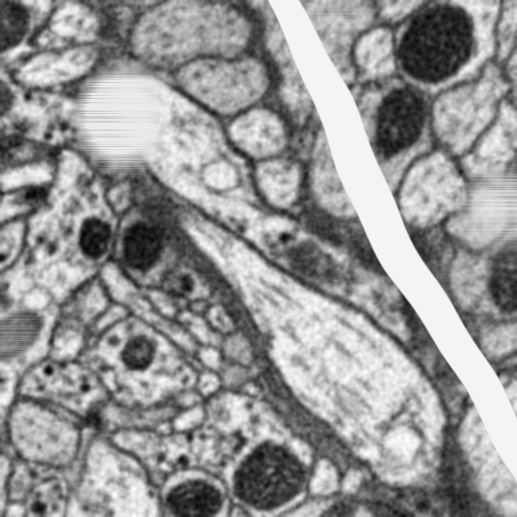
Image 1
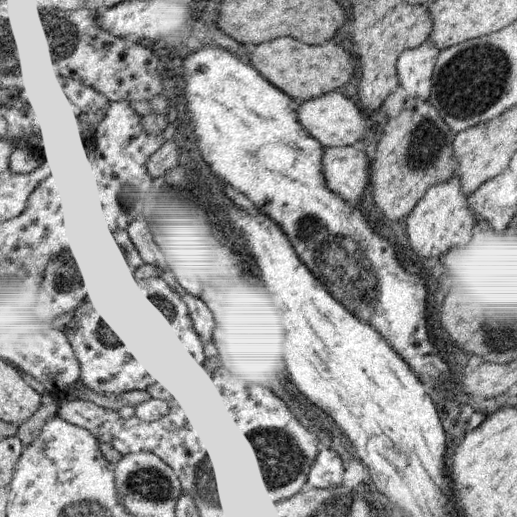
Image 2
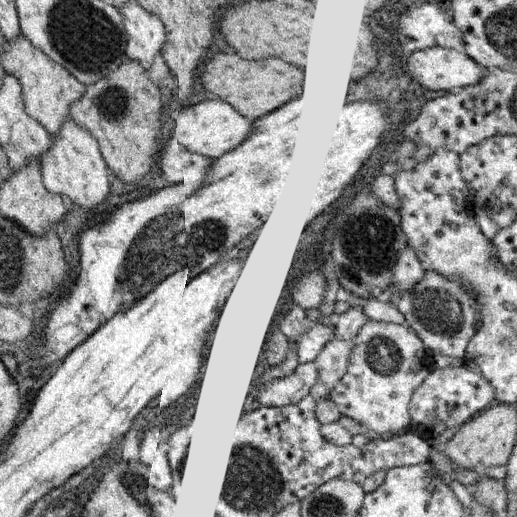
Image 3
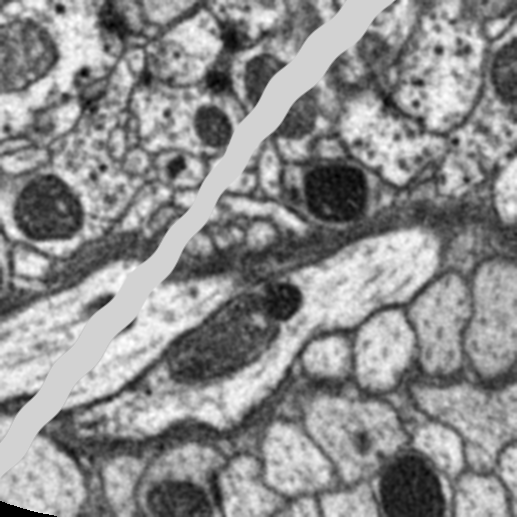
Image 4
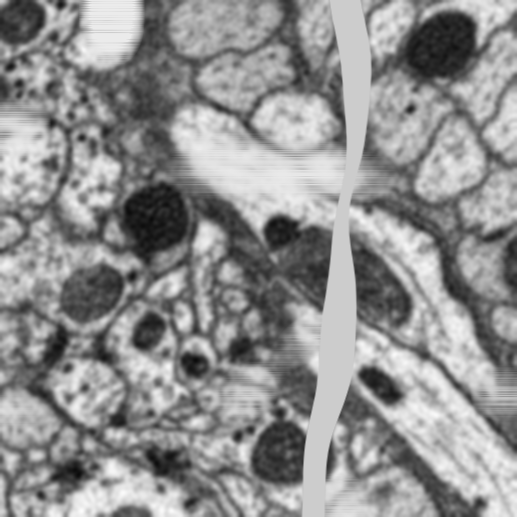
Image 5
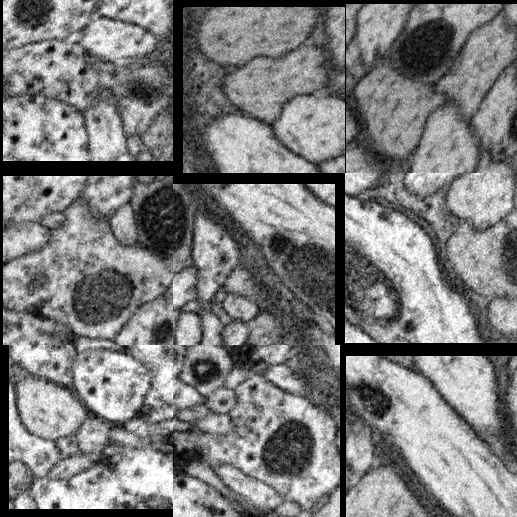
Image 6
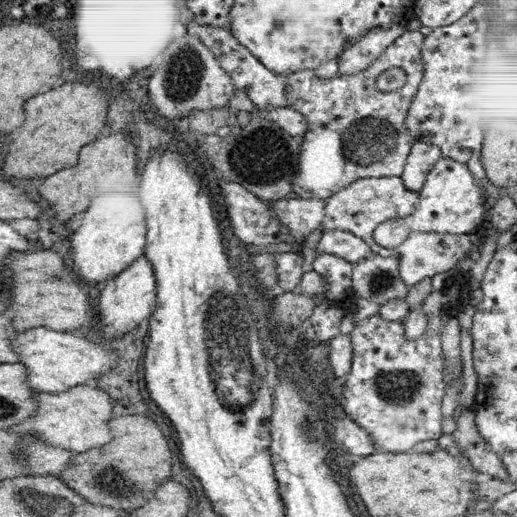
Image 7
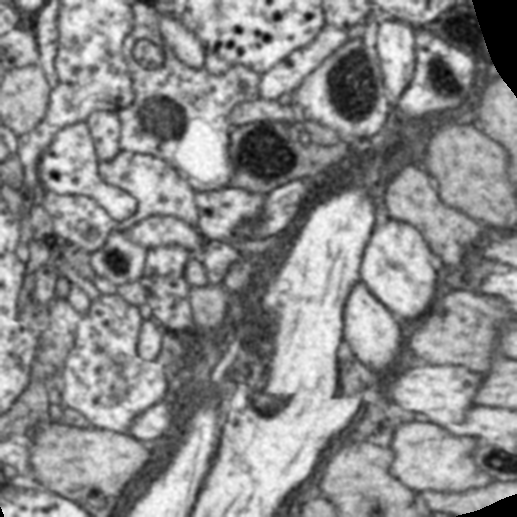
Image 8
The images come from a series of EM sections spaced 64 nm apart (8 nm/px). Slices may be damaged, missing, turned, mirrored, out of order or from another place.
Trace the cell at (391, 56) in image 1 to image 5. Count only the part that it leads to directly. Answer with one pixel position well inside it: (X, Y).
(389, 26)

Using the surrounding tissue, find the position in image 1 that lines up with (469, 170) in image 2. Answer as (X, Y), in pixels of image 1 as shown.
(459, 125)

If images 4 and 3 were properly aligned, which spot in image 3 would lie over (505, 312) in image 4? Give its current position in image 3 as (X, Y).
(276, 25)

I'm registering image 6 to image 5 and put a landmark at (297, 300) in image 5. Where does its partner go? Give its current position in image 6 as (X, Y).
(302, 312)

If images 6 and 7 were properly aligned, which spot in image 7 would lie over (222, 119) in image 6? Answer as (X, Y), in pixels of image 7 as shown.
(157, 143)

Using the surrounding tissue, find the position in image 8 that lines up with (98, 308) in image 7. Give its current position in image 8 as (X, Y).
(392, 332)

